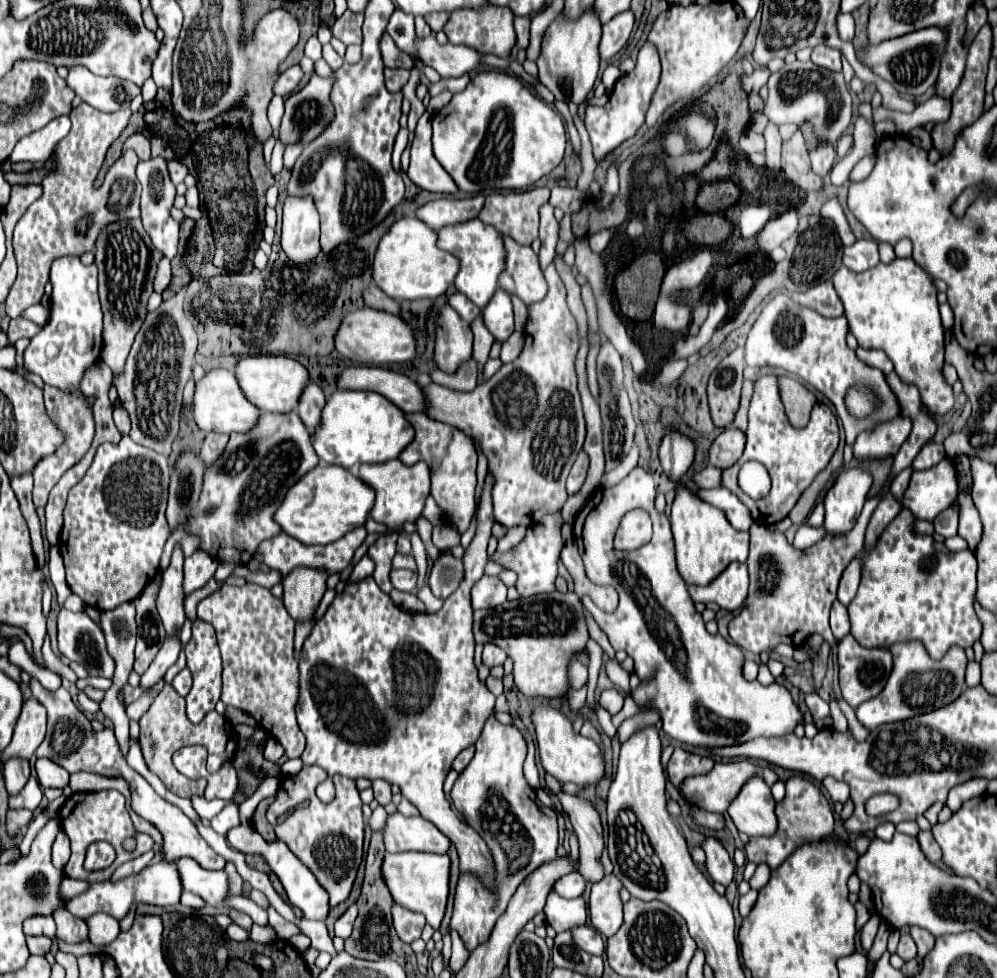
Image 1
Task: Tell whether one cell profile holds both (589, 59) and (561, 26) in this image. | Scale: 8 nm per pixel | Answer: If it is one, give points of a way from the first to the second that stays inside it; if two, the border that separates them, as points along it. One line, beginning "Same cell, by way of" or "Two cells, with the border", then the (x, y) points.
Same cell, by way of (578, 48)

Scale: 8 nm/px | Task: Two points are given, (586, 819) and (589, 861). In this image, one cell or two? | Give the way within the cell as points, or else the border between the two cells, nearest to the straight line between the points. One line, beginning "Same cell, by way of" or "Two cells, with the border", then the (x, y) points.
Same cell, by way of (594, 840)

